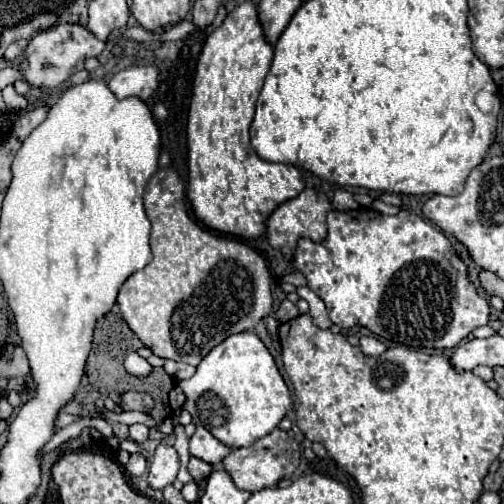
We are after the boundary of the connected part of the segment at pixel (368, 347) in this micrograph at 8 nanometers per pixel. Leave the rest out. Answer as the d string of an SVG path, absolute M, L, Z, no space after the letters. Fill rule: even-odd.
M362 336L362 338L360 338L360 348L362 348L362 352L368 354L368 356L378 356L378 354L382 354L382 342L376 340L374 336Z

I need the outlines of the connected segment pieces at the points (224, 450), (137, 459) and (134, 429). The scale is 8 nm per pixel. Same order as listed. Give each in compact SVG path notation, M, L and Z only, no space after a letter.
M198 424L194 436L190 438L190 454L208 464L218 464L230 454L230 448L216 440L204 426Z
M132 454L130 456L130 462L126 464L126 470L132 474L132 476L142 476L146 472L146 458L140 456L140 454Z
M132 424L130 426L130 438L138 444L144 444L148 440L148 426L144 424Z

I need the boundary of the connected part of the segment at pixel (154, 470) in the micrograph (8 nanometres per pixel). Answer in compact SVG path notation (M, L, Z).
M160 444L150 462L148 486L154 490L164 490L168 484L172 484L176 480L178 466L180 466L180 460L178 460L174 446Z

